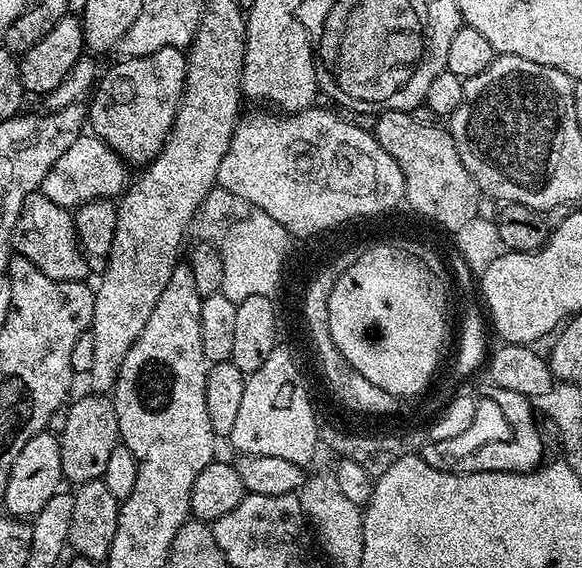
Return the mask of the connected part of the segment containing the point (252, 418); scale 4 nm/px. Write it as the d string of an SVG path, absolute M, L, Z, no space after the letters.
M275 346L272 356L247 377L236 424L228 442L238 449L239 455L280 456L280 460L292 460L292 464L305 467L306 462L313 460L314 449L320 446L320 418L314 415L310 390L293 356L284 346Z

